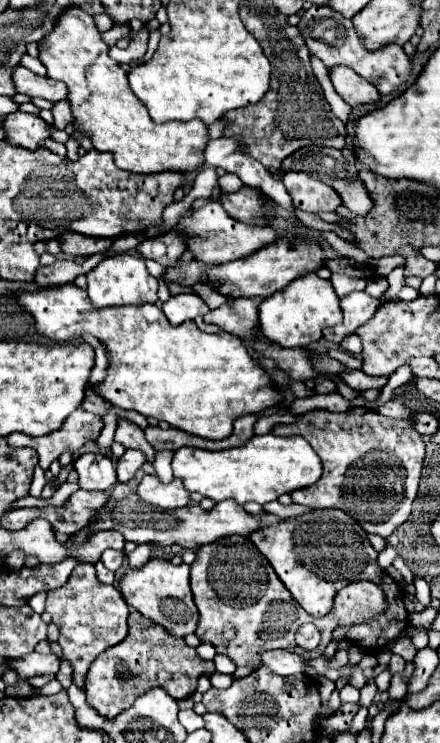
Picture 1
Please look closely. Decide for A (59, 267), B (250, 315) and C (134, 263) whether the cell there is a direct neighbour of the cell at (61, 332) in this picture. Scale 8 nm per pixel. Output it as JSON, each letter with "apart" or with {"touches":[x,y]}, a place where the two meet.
{"A":{"touches":[56,285]},"B":{"touches":[232,333]},"C":{"touches":[114,305]}}

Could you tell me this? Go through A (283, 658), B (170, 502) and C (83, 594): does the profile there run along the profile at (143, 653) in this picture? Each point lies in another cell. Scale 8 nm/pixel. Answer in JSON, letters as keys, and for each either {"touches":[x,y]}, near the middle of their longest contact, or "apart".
{"A":"apart","B":"apart","C":{"touches":[106,650]}}

